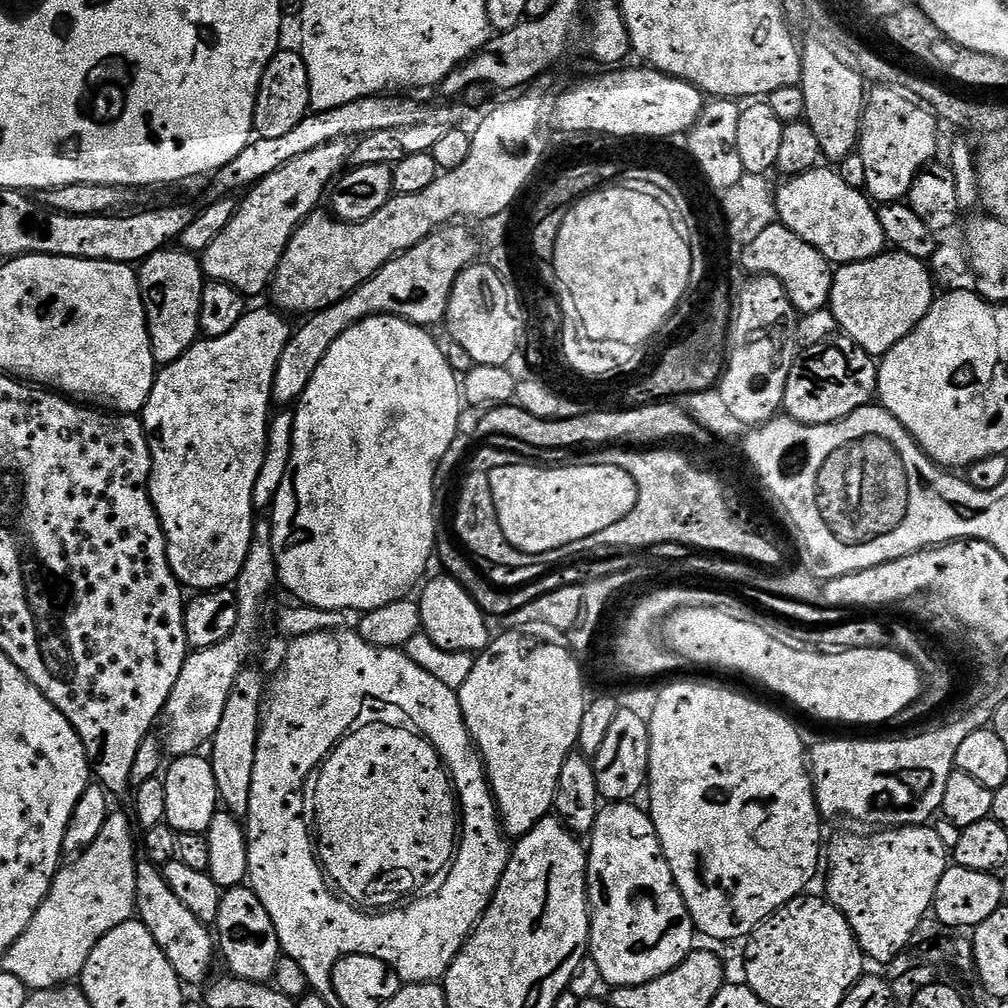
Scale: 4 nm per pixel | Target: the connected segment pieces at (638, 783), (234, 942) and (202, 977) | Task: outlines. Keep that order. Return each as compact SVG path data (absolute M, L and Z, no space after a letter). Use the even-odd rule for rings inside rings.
M619 707L616 711L615 716L614 716L614 721L610 722L610 727L606 732L606 738L604 738L603 742L602 742L602 747L599 750L596 757L593 757L592 761L595 766L595 781L598 782L599 794L600 794L601 799L603 801L606 801L609 803L627 803L627 802L633 801L636 798L635 795L639 791L641 793L645 789L645 786L647 785L648 770L649 770L649 728L648 728L648 722L641 720L639 715L637 715L629 710Z
M251 886L229 888L220 897L218 918L214 925L214 936L218 941L218 952L224 955L228 963L227 971L238 979L250 982L265 983L276 975L276 962L280 959L280 943L278 930L274 930L274 922L270 922L270 914L266 914L266 906L258 898Z
M140 862L136 866L136 911L135 915L154 934L154 942L166 954L170 966L185 984L203 985L209 979L214 956L214 936L209 925L204 924L182 902L178 902L174 890L166 882L163 871L151 862Z

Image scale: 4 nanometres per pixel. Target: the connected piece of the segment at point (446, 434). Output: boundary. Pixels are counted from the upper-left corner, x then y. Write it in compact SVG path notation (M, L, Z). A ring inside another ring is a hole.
M371 316L362 322L358 322L354 326L347 328L338 338L338 342L334 342L334 346L330 346L330 350L326 350L326 358L322 358L322 362L318 366L318 370L314 370L314 378L310 378L310 386L306 386L306 390L300 396L294 405L296 417L294 418L294 434L292 435L292 453L290 454L290 466L286 466L286 478L282 478L282 486L278 486L278 494L276 501L272 503L270 509L270 519L272 521L272 540L274 562L276 563L276 579L279 587L284 587L292 596L297 596L301 605L308 605L324 611L342 611L345 613L356 612L355 614L363 614L365 612L373 612L382 606L390 606L390 602L398 602L405 599L409 595L408 592L412 587L415 589L421 583L420 575L428 568L428 563L433 563L434 553L436 551L436 534L438 531L438 523L436 524L436 471L440 468L440 463L444 460L444 455L452 448L452 443L456 440L456 431L460 428L460 404L462 405L462 384L458 379L458 374L450 366L450 362L446 362L446 358L442 358L442 350L440 349L437 337L431 336L427 327L411 324L397 316Z

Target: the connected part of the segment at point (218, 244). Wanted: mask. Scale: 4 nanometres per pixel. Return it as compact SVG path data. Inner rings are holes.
M339 140L326 146L318 146L318 150L310 150L310 154L301 154L294 162L286 162L282 170L274 170L266 178L247 189L244 201L236 208L236 213L228 220L228 225L208 244L208 249L202 255L204 275L209 281L226 286L234 286L246 298L260 296L269 291L272 278L278 270L278 262L282 262L282 254L290 242L296 227L300 225L311 212L321 207L320 199L325 199L330 185L345 171L350 160L349 141Z

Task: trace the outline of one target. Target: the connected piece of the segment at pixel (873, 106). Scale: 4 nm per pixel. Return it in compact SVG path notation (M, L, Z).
M876 86L867 93L858 151L866 166L864 188L877 205L903 201L917 176L931 165L940 140L936 124L937 117L901 89Z

